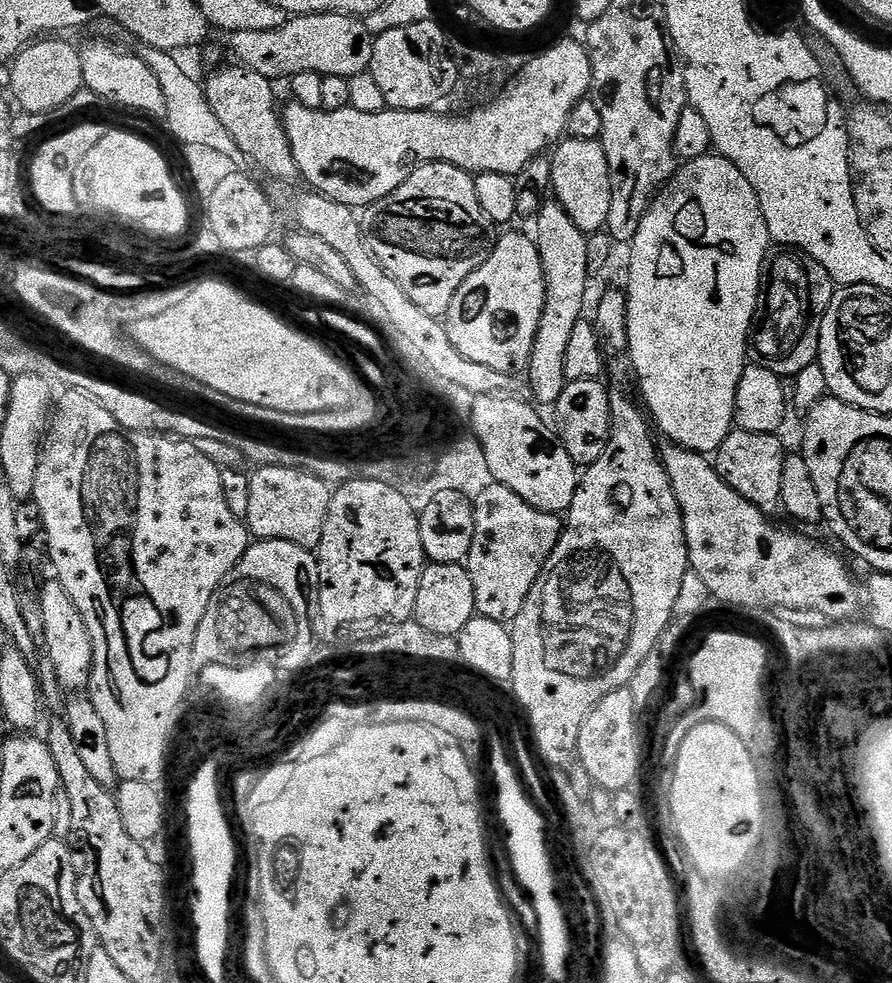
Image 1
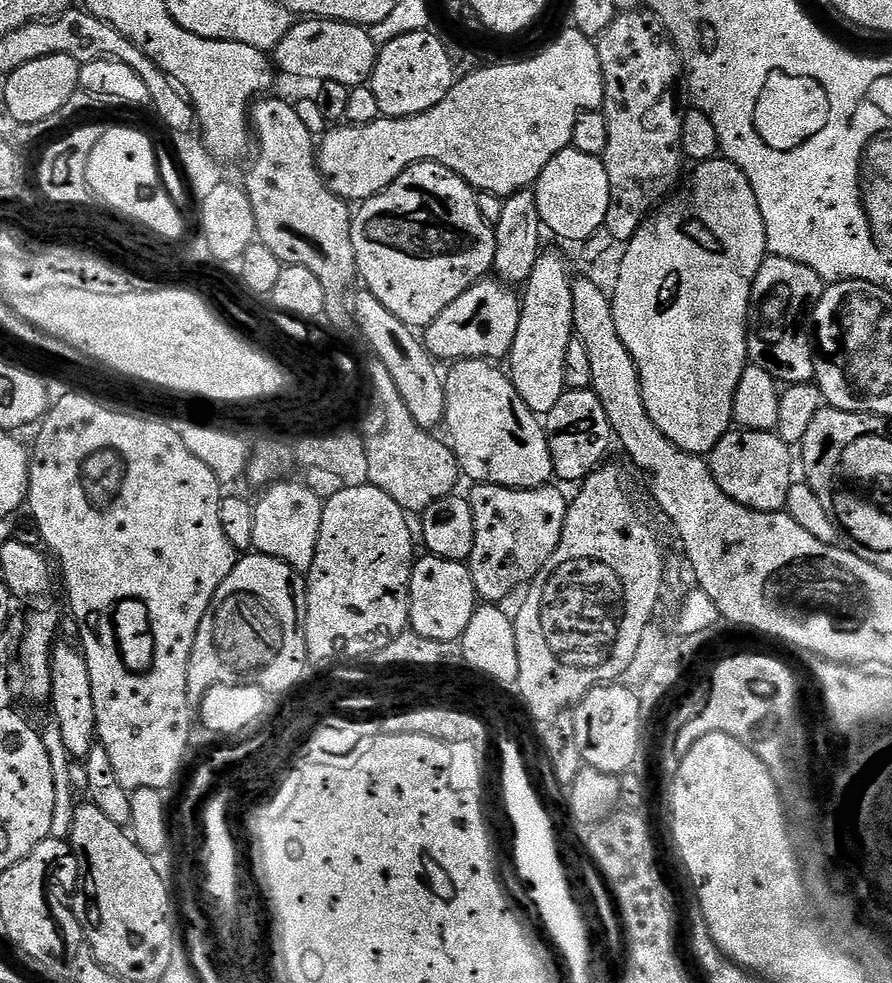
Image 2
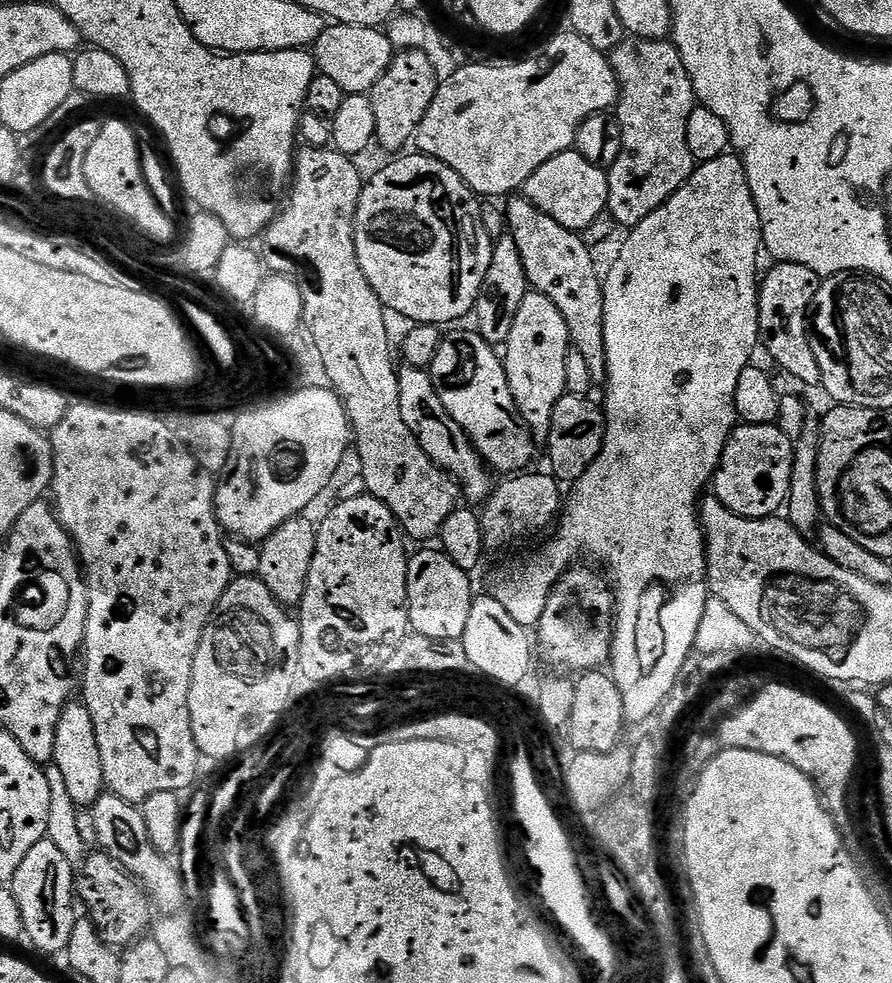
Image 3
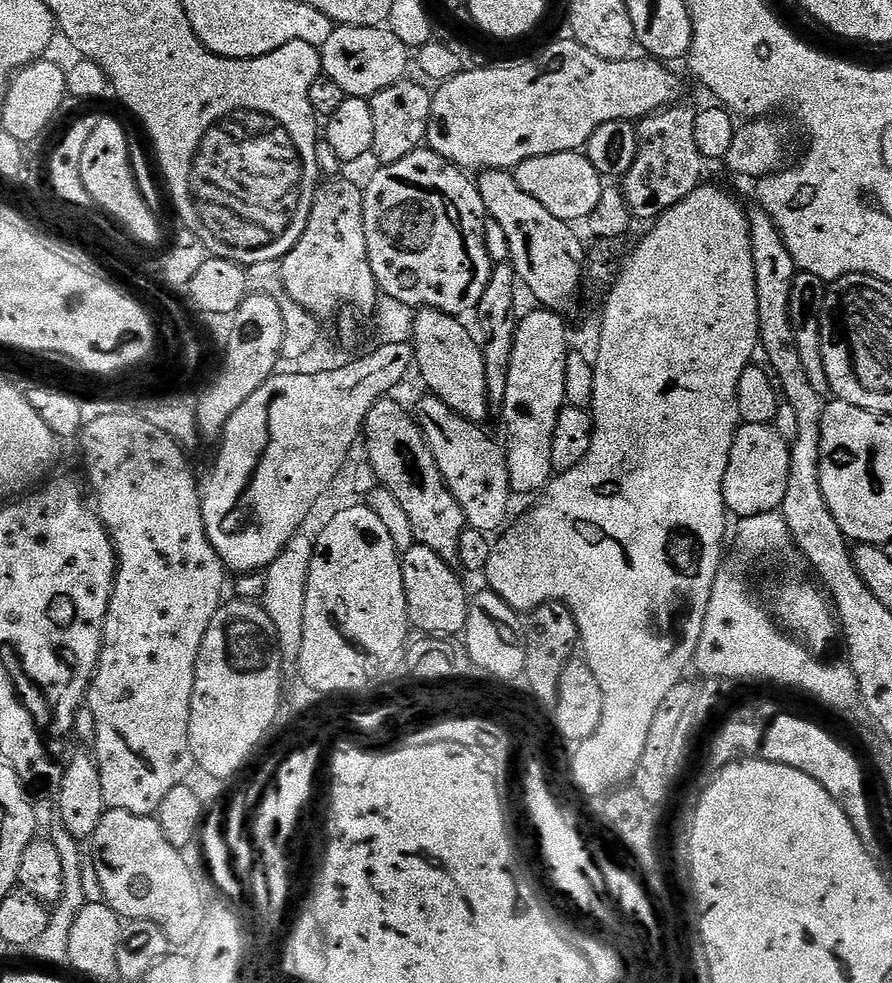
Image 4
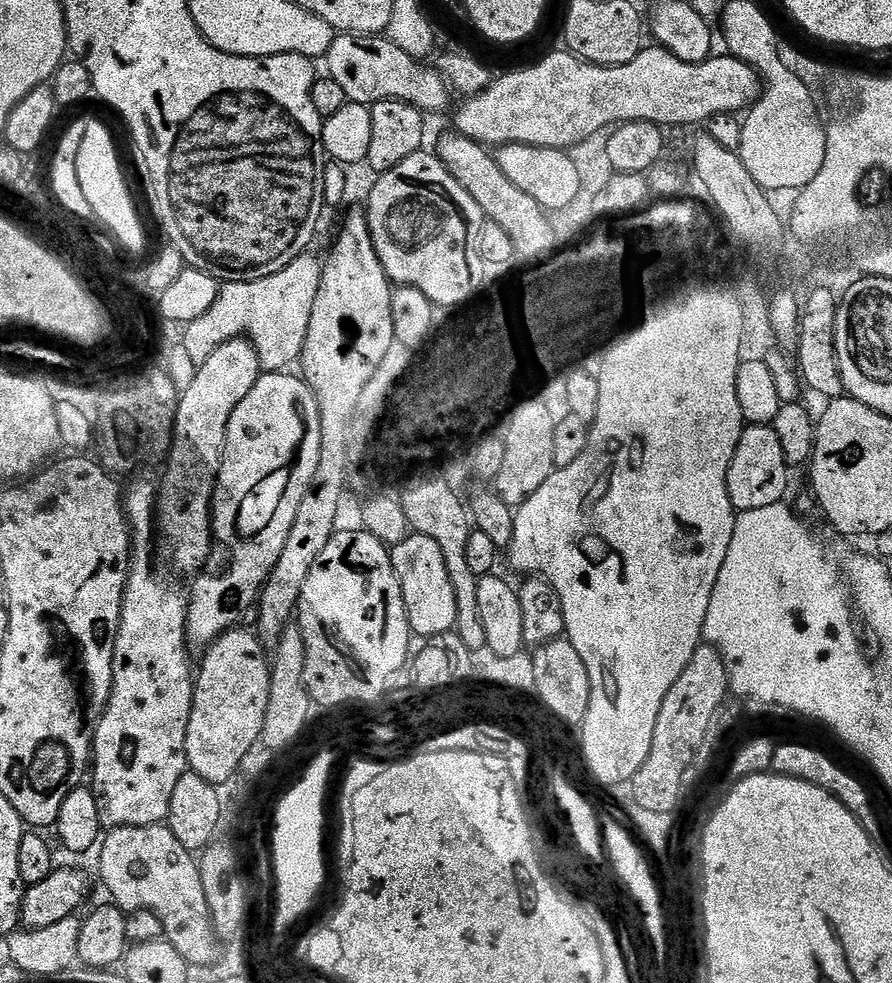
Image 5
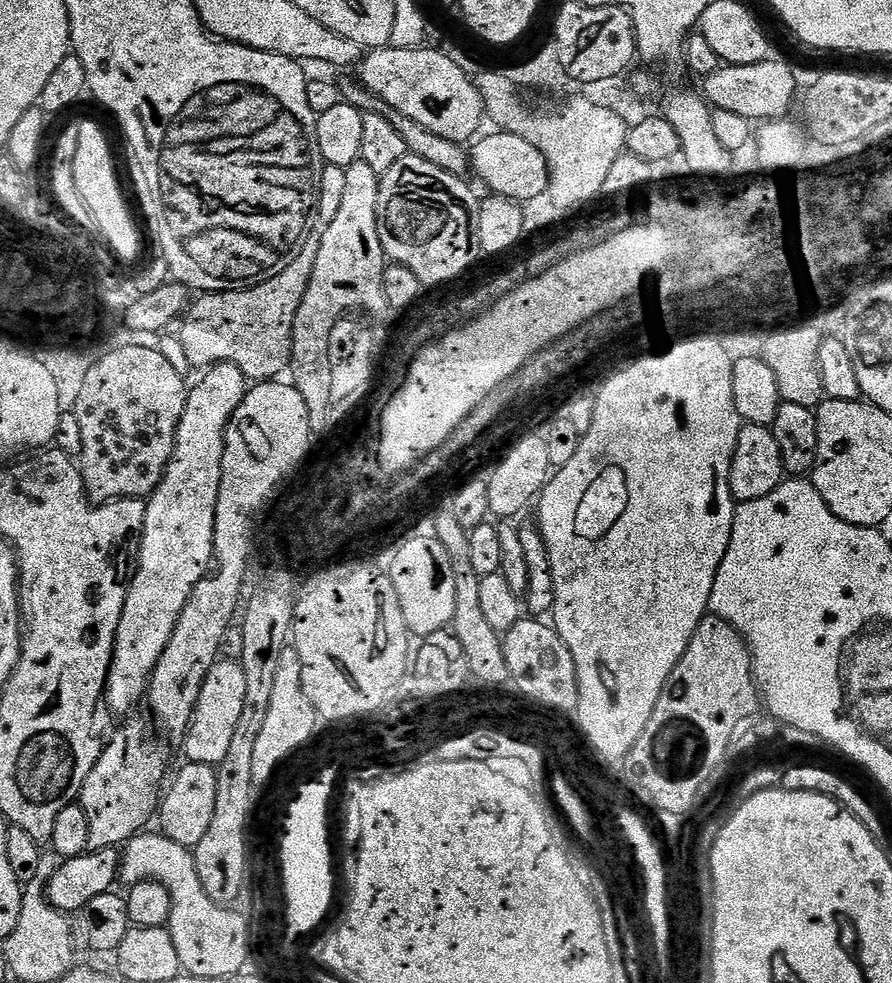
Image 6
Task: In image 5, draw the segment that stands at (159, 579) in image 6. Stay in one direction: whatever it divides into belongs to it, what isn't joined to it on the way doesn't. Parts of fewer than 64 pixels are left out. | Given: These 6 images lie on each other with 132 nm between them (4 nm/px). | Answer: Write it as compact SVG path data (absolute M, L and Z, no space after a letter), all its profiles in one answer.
M247 338L231 340L218 346L197 367L194 382L180 393L180 401L176 403L172 443L166 453L168 465L164 468L164 481L161 479L158 484L155 519L159 535L161 532L172 547L173 562L184 572L202 567L212 552L210 509L224 457L226 426L230 414L238 410L238 402L254 390L254 382L258 382L260 375L262 369L255 344Z

